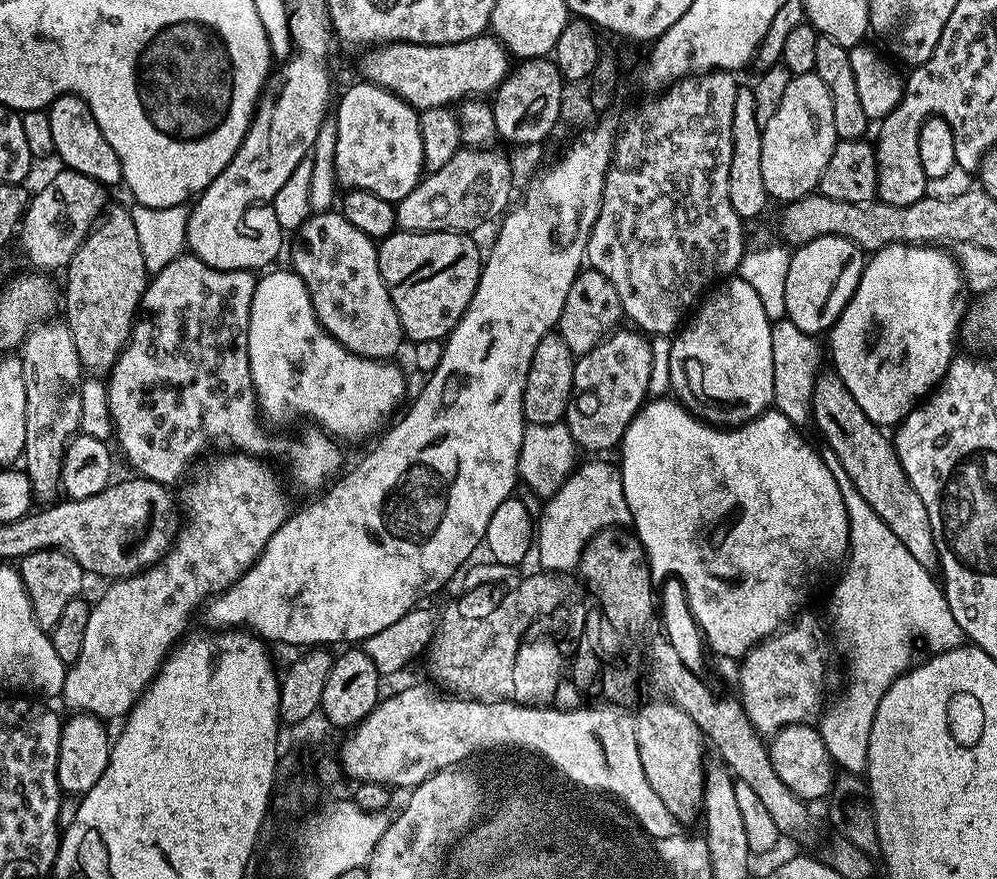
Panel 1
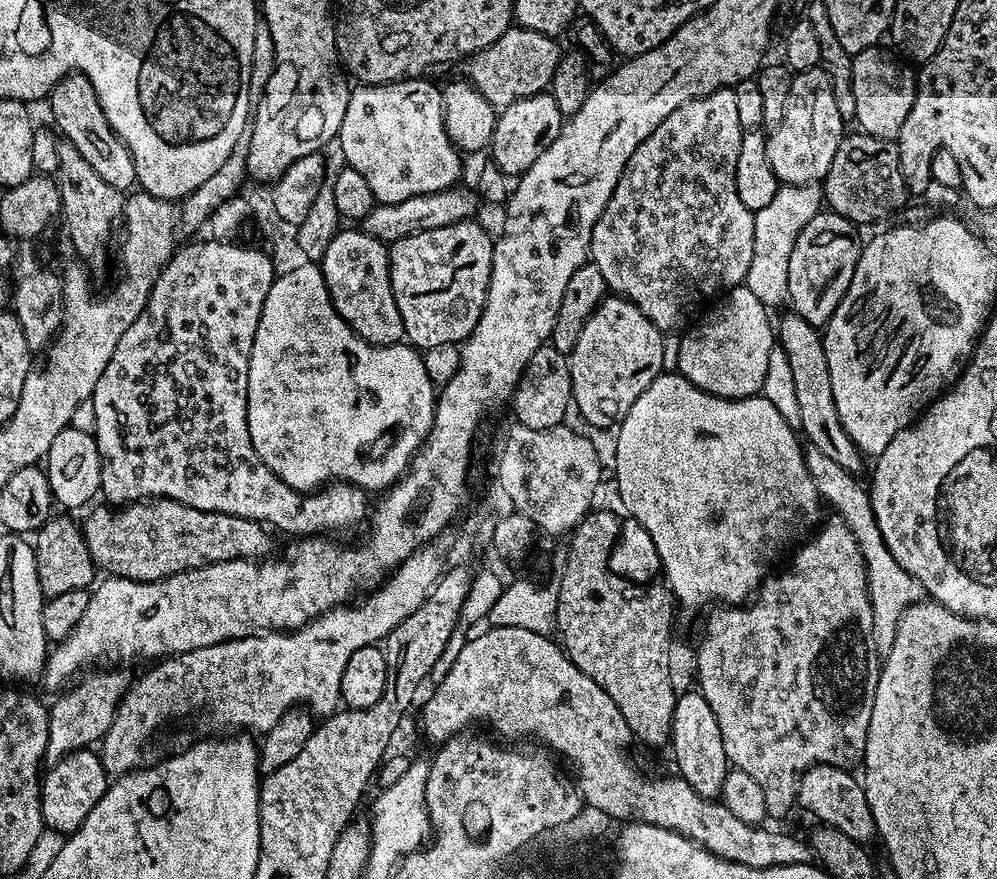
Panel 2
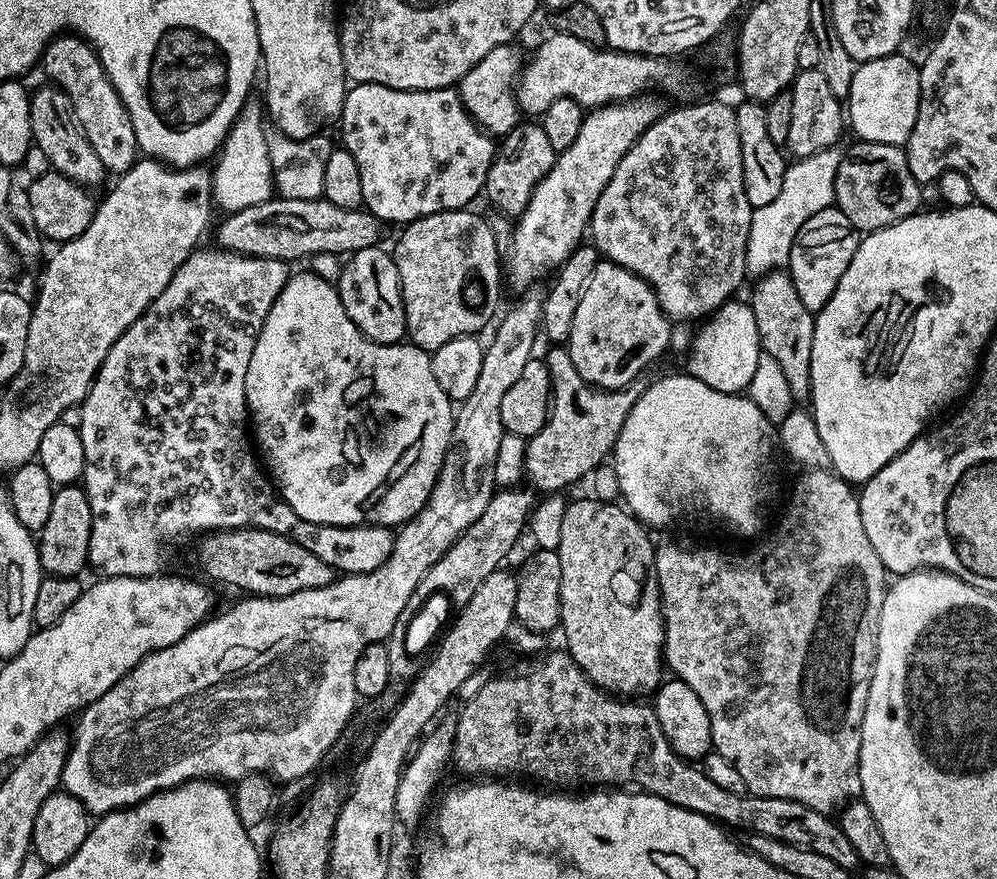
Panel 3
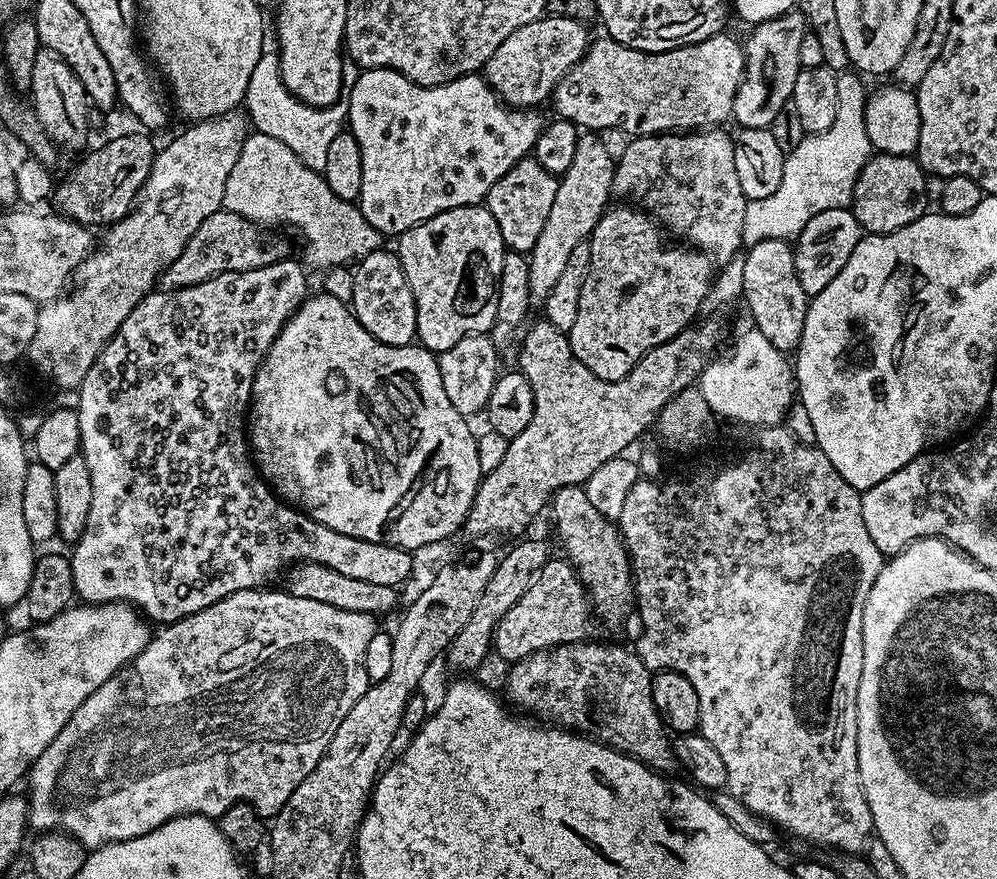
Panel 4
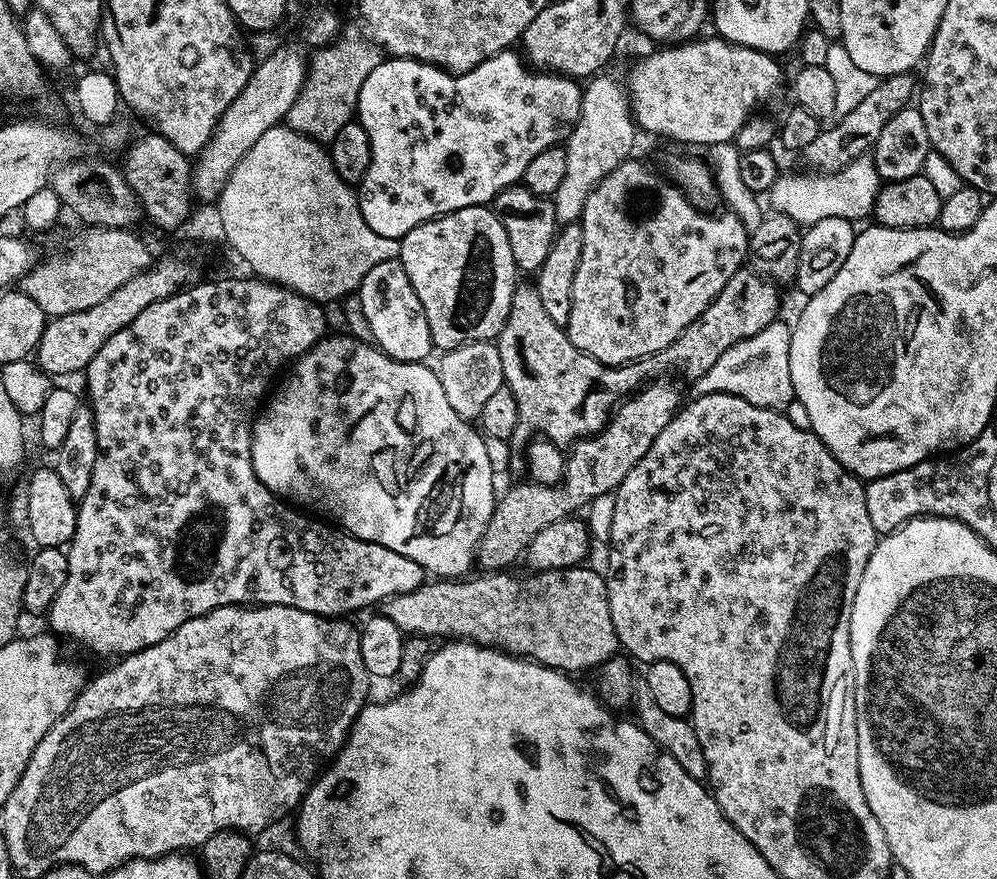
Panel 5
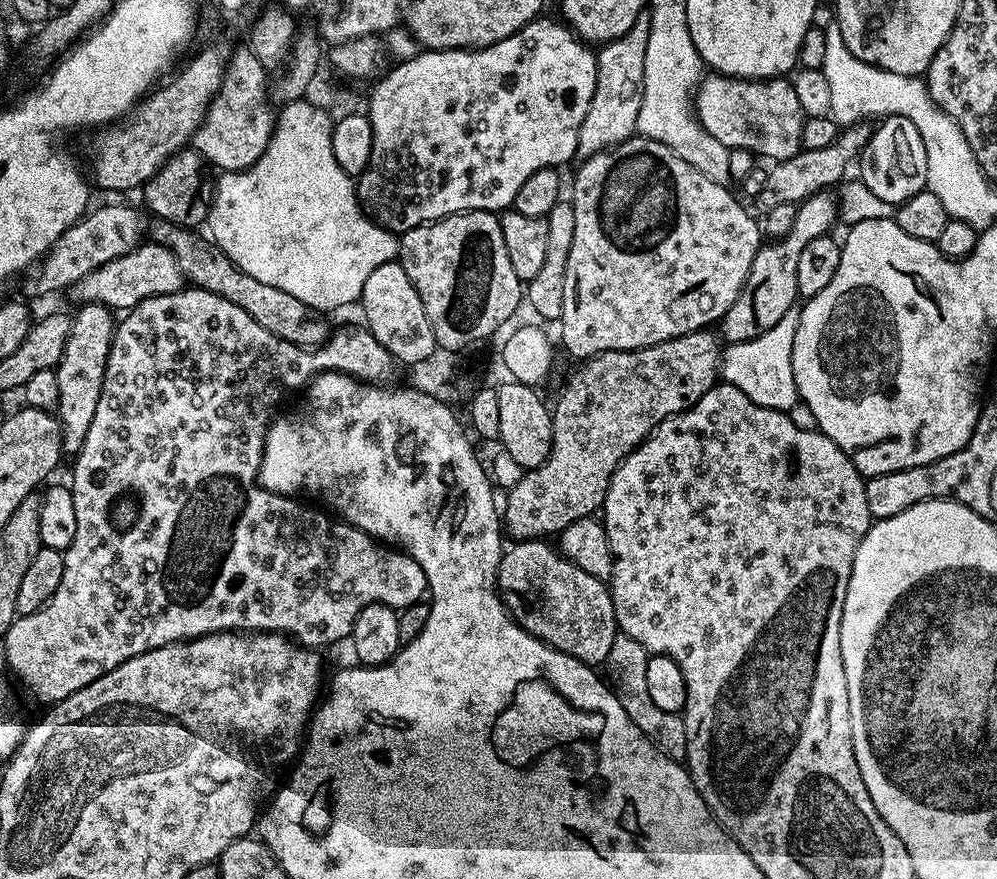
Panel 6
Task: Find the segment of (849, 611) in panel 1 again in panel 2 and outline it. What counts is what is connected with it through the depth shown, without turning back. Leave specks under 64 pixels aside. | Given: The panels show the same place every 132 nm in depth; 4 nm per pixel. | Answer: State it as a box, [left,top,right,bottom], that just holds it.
[804,446,922,654]

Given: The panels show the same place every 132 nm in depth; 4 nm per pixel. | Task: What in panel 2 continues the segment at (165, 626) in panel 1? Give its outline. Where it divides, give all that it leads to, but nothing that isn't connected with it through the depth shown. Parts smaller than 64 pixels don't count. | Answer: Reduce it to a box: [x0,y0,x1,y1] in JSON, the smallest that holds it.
[44,668,132,764]

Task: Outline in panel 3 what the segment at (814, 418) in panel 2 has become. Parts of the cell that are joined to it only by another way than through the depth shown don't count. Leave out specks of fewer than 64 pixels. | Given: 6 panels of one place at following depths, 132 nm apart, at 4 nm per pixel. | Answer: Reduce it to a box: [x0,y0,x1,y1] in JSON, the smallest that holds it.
[750,271,814,401]

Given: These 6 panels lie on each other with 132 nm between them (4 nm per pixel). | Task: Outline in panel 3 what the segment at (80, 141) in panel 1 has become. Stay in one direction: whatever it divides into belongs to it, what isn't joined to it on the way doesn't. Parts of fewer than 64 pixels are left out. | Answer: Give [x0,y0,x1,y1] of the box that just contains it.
[43,34,138,173]

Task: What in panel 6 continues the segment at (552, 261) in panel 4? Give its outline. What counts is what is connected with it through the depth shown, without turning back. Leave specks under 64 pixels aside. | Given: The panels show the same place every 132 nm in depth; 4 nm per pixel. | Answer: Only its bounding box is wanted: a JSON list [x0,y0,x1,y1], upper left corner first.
[577,15,650,158]

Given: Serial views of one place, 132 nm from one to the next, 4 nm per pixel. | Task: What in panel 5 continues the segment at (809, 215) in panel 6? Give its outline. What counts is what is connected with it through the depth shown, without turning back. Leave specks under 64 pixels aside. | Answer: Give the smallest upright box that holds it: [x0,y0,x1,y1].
[494,266,781,446]

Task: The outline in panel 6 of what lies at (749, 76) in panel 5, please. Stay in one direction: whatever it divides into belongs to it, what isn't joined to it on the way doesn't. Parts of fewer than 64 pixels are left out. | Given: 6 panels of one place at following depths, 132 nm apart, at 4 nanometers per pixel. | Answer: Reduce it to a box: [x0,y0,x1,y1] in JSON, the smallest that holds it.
[694,74,806,162]

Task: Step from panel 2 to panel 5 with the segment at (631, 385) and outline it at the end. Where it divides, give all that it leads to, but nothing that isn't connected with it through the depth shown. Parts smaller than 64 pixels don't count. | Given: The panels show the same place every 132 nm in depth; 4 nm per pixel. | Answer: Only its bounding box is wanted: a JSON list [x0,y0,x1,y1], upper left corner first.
[566,159,749,366]

